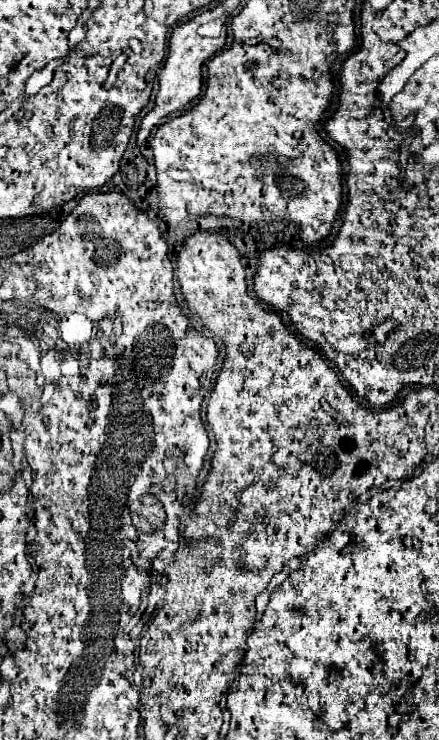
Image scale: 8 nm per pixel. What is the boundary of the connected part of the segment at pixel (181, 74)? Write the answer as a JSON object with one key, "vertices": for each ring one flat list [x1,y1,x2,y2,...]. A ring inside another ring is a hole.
{"vertices":[[218,8,216,10,204,10,204,12,196,14,192,20,188,20,188,22,174,28,172,38,170,38,170,54,168,54,164,70,160,74,160,90,156,94,156,104,141,120,137,134,137,146,141,146,148,141,151,130,158,126,162,118,169,115,169,112,176,114,176,112,184,110,184,106,200,94,200,88,202,88,202,62,206,62,212,54,216,54,216,50,220,50,224,46,224,40,226,40,226,28,220,30,220,34,216,38,206,38,198,32,202,26,206,26,210,22,220,24]]}

